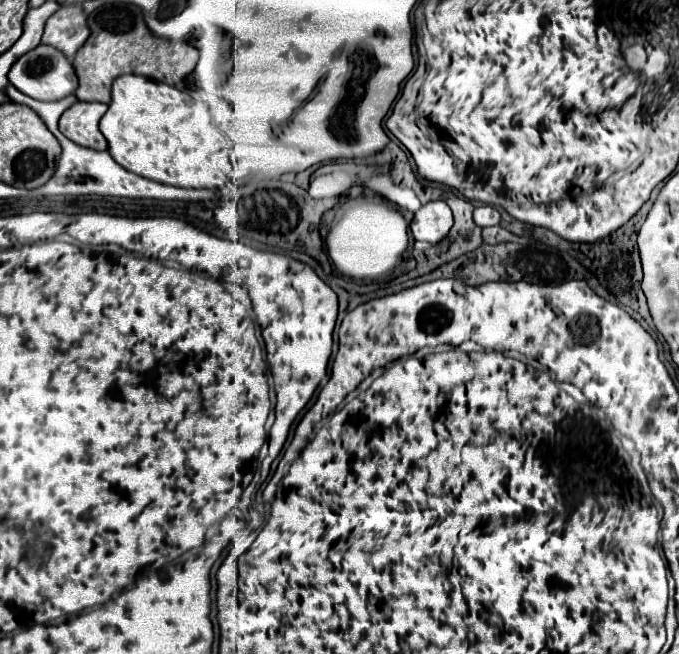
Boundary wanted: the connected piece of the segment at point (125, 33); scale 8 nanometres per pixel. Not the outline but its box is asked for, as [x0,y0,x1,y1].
[73,3,199,103]

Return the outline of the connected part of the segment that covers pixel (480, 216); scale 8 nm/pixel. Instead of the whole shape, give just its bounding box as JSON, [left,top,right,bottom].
[473,205,499,227]

